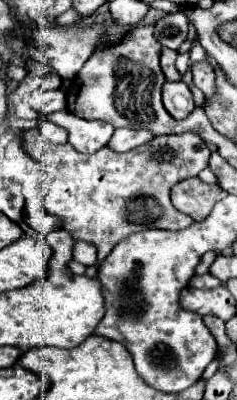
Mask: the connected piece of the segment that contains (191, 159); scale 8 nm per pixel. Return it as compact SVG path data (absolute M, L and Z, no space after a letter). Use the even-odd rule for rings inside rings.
M27 130L21 138L23 150L43 166L51 183L51 190L45 196L47 212L63 216L63 228L77 240L95 244L99 262L111 252L117 238L127 238L145 228L177 232L193 224L191 218L173 208L169 190L175 182L193 178L207 168L211 152L197 134L155 136L151 142L129 152L115 152L103 146L93 154L77 152L69 142L53 144L39 130Z

